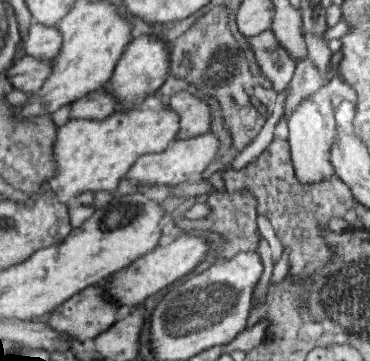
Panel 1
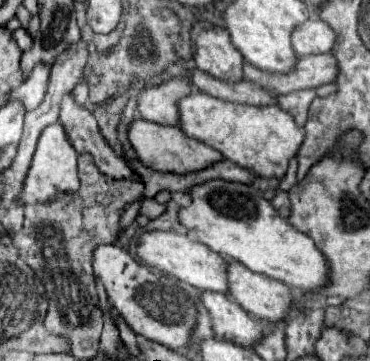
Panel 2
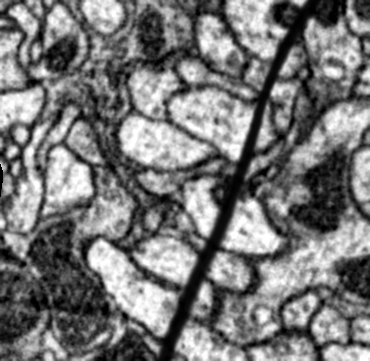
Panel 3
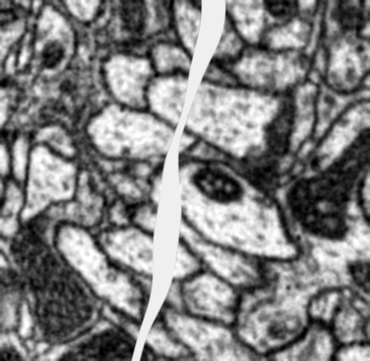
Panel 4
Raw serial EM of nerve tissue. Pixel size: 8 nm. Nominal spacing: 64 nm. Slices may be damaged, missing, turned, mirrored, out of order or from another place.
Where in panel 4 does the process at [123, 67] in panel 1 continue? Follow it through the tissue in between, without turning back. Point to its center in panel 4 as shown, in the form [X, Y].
[192, 26]

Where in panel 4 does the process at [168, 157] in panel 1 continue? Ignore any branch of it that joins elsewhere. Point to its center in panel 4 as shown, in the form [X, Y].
[117, 132]

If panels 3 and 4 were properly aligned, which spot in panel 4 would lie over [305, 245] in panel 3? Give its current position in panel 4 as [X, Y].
[323, 251]

